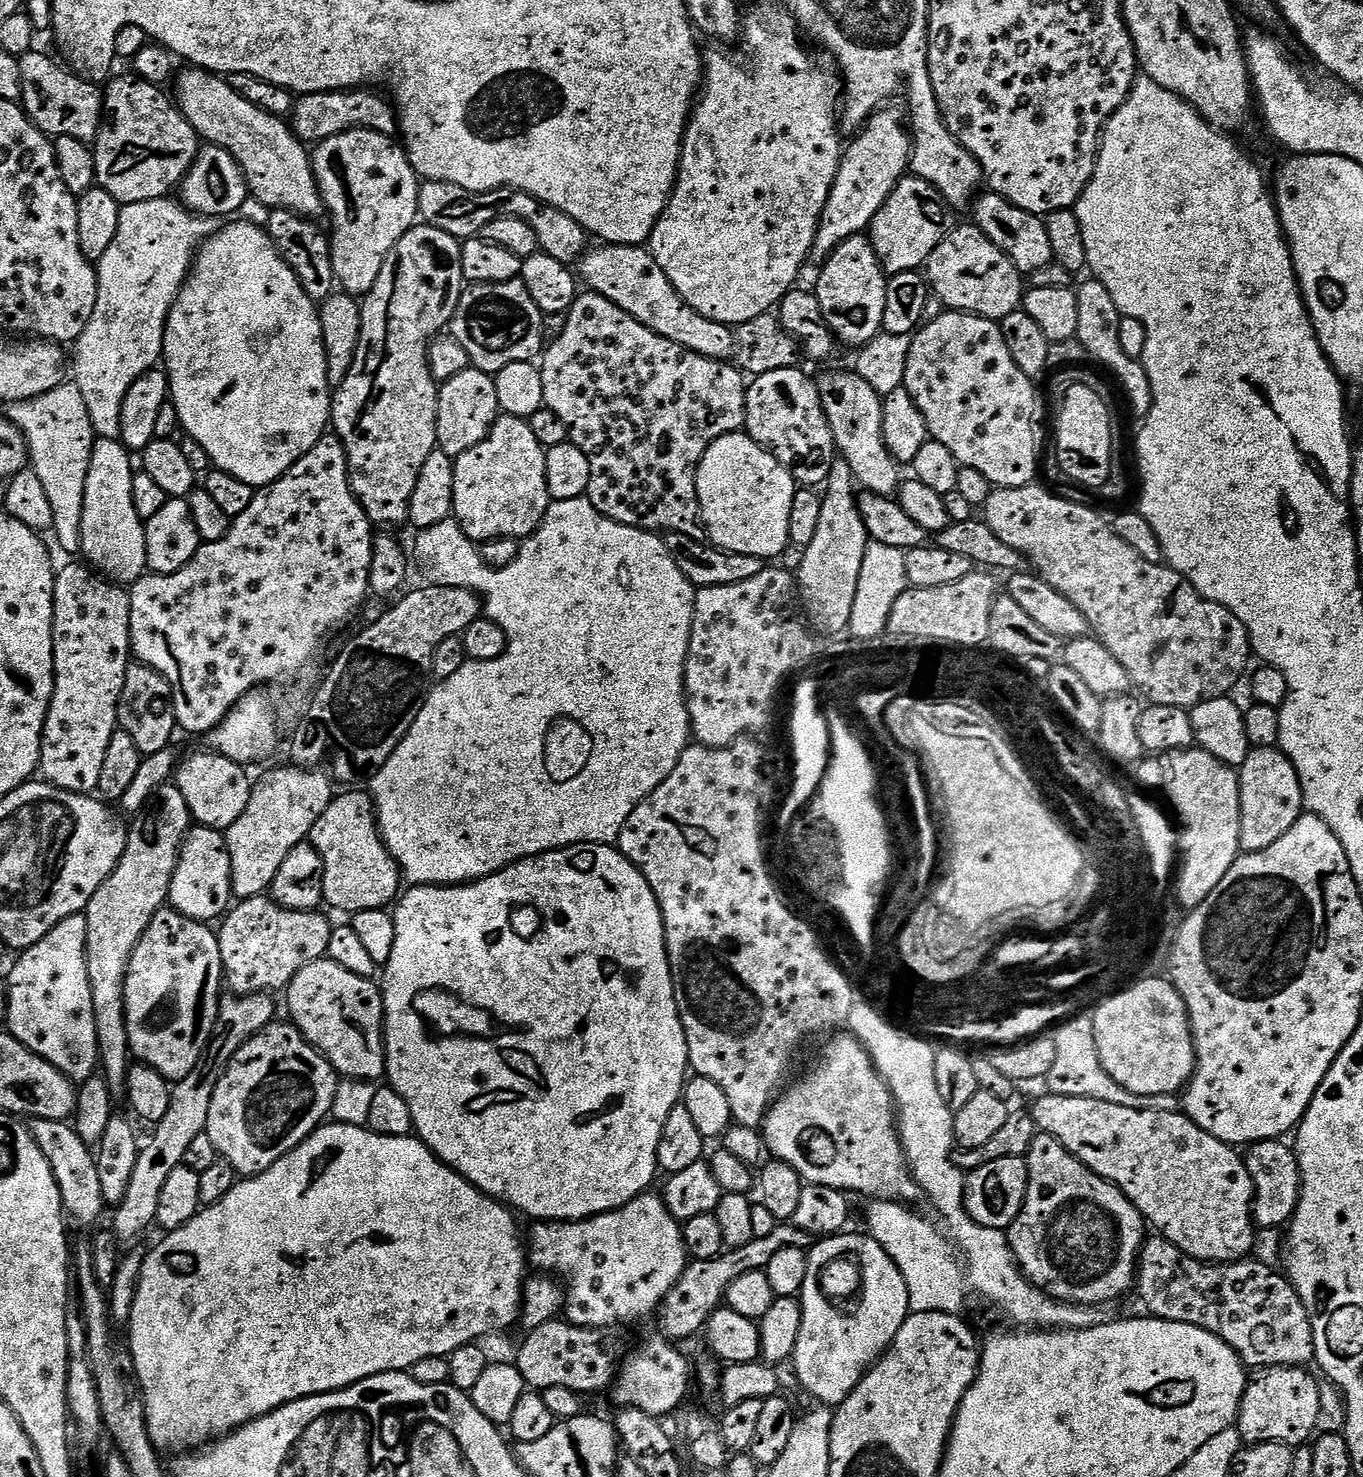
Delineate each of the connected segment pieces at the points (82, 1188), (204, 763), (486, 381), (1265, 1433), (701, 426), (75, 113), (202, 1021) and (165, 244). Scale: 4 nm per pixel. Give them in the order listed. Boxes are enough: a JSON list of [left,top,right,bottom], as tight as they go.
[[28,1119,106,1226],[174,750,254,830],[436,366,501,458],[1235,1367,1320,1446],[539,290,746,541],[19,50,104,145],[124,906,222,1082],[70,199,218,440]]

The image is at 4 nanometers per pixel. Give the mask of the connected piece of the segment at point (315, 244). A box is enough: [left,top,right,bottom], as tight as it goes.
[266,208,337,302]

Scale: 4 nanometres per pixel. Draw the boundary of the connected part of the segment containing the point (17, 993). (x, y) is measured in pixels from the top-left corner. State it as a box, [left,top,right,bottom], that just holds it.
[6,914,98,1082]

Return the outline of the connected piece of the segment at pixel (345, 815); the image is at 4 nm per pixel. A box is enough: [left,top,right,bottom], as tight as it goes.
[311,792,402,914]

